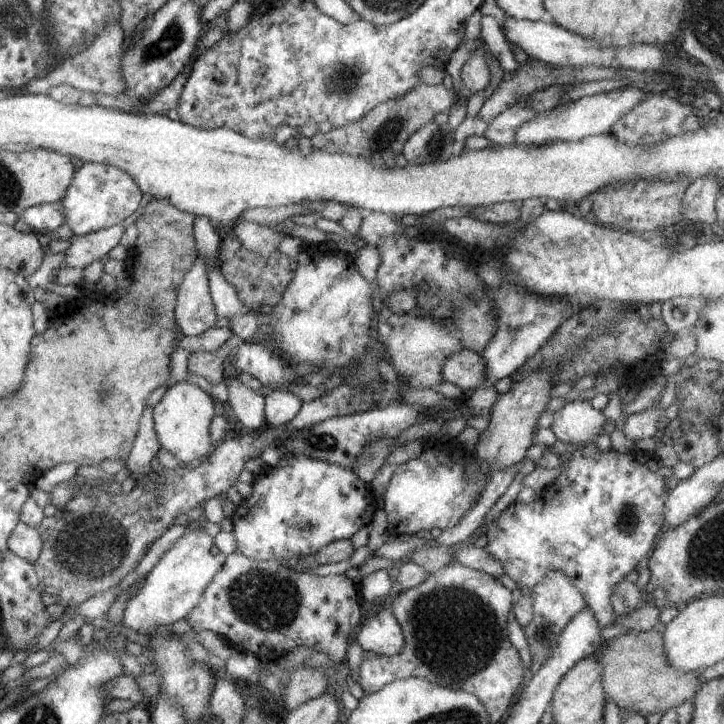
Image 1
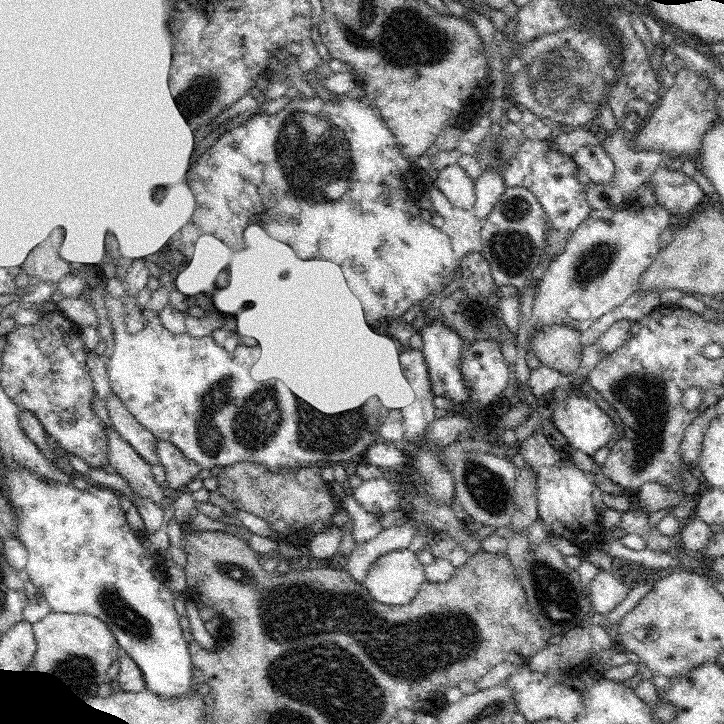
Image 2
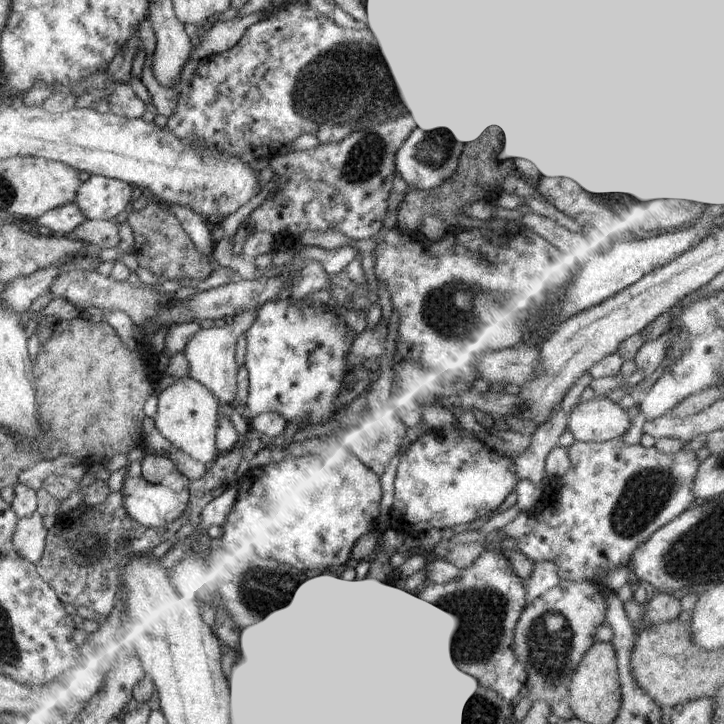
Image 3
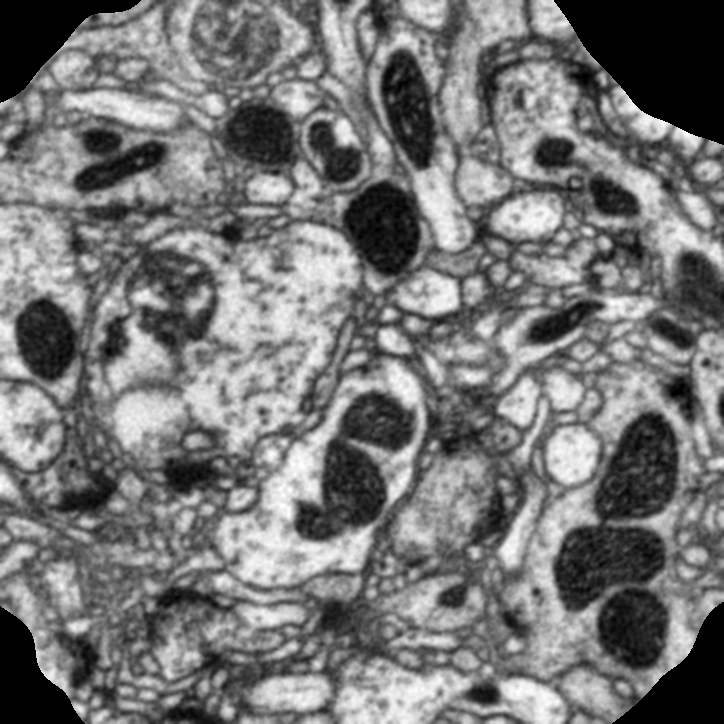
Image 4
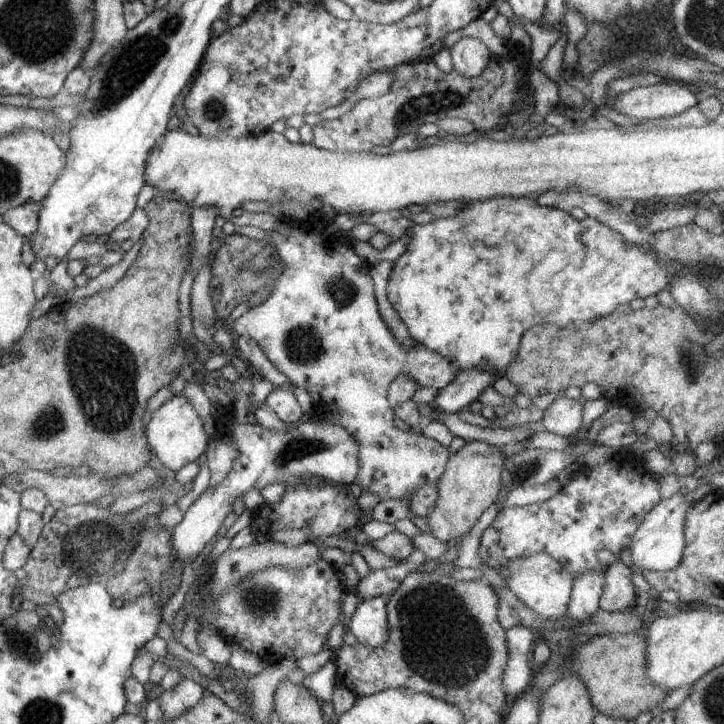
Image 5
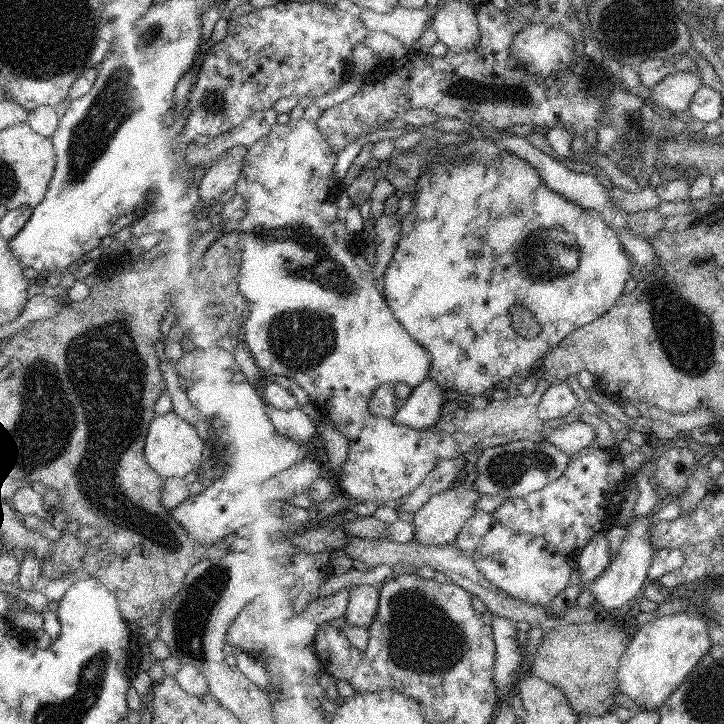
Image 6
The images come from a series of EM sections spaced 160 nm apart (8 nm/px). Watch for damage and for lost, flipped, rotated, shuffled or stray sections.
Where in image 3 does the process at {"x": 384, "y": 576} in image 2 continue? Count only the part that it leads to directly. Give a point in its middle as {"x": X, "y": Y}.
{"x": 188, "y": 411}

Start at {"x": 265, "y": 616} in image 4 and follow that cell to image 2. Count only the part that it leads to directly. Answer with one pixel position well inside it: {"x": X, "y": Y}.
{"x": 137, "y": 471}

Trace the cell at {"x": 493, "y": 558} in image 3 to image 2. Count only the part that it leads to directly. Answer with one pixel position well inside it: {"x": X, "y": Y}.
{"x": 645, "y": 381}

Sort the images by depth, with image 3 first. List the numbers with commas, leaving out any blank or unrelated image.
3, 1, 5, 6, 2, 4

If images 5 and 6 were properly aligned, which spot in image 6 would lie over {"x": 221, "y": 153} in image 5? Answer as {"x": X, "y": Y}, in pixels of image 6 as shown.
{"x": 219, "y": 146}

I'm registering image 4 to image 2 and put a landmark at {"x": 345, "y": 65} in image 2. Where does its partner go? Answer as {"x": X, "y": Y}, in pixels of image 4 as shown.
{"x": 105, "y": 212}

